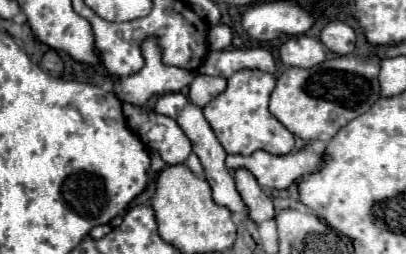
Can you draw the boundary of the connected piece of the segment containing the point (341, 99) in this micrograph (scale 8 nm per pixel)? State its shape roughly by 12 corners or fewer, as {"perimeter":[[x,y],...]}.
{"perimeter":[[379,58],[287,68],[269,112],[331,140],[381,96]]}

